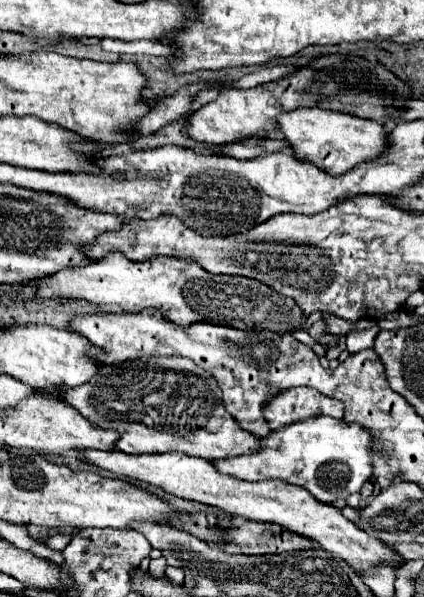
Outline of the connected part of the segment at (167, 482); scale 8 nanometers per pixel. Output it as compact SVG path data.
M84 451L84 461L88 465L100 467L104 471L112 471L130 481L146 483L152 487L160 487L166 493L172 493L182 499L198 501L204 505L218 507L230 515L248 519L248 521L264 521L276 523L316 541L322 549L332 553L334 557L346 561L354 569L368 569L376 563L390 563L394 569L400 567L400 555L388 549L382 541L370 537L352 521L348 521L336 507L324 505L316 501L306 489L284 483L284 481L242 481L228 475L222 475L214 469L214 465L200 457L190 457L182 453L144 453L144 455L128 455L120 451Z

